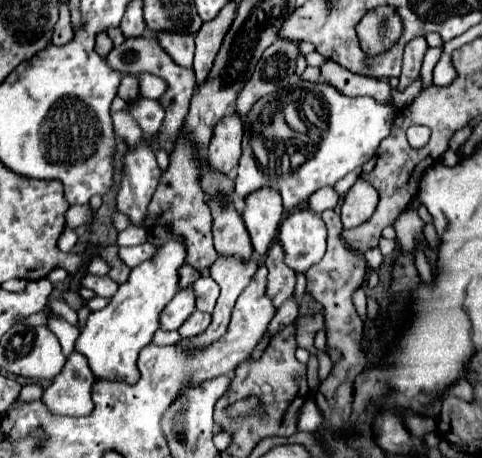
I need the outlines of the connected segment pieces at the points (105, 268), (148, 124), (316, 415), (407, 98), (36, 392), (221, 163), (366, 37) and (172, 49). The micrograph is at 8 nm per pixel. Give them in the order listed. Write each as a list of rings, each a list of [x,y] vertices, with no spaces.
[[[94,258],[92,262],[90,262],[90,266],[87,268],[88,274],[94,274],[98,276],[107,275],[110,270],[110,266],[108,266],[108,260],[104,260],[104,258]]]
[[[138,98],[132,104],[128,104],[128,112],[136,118],[138,126],[142,126],[142,130],[148,132],[150,136],[156,134],[156,130],[160,130],[160,122],[164,118],[164,108],[160,106],[158,100]]]
[[[310,400],[302,406],[302,412],[300,412],[300,422],[298,422],[298,430],[304,430],[304,432],[318,432],[322,430],[322,414],[318,410],[318,406]]]
[[[418,80],[418,82],[414,82],[412,86],[408,86],[404,92],[392,92],[392,96],[394,96],[396,106],[398,106],[398,108],[402,108],[402,106],[410,104],[410,102],[418,96],[418,92],[420,92],[420,80]]]
[[[26,384],[22,390],[20,390],[20,396],[18,400],[24,404],[24,402],[34,402],[34,400],[40,400],[42,398],[42,388],[38,384]]]
[[[236,114],[220,120],[208,144],[208,164],[212,166],[212,170],[220,170],[220,174],[230,174],[238,166],[238,158],[242,154],[242,134],[242,120]]]
[[[380,6],[380,14],[376,14],[376,10],[364,14],[364,18],[356,24],[362,50],[368,56],[375,56],[391,48],[402,34],[401,20],[394,6]]]
[[[164,30],[166,34],[156,34],[156,40],[164,50],[168,50],[168,56],[184,66],[192,68],[192,58],[194,58],[194,36],[190,34],[172,34],[170,30]]]

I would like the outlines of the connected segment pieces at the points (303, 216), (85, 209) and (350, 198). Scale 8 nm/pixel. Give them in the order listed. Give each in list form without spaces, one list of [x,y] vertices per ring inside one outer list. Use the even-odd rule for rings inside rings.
[[[298,210],[282,222],[278,240],[284,246],[284,262],[296,274],[304,274],[322,258],[326,246],[326,226],[318,214]]]
[[[89,204],[71,206],[66,212],[66,225],[70,228],[77,228],[88,225],[92,220],[93,213]]]
[[[358,178],[358,182],[344,196],[340,208],[344,228],[354,228],[364,224],[370,218],[370,214],[376,210],[376,206],[378,206],[376,190],[366,180]]]

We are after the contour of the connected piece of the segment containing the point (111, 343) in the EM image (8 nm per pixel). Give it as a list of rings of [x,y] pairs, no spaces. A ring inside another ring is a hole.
[[[156,226],[149,238],[158,246],[156,256],[130,270],[128,280],[120,284],[110,304],[102,310],[92,312],[86,320],[84,332],[80,332],[80,336],[76,338],[76,352],[80,352],[88,360],[92,374],[100,380],[124,384],[138,382],[138,354],[152,342],[154,332],[160,328],[160,312],[178,292],[178,268],[186,258],[184,244],[165,226]]]

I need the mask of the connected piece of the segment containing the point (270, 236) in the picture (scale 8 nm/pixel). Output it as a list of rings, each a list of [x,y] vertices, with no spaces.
[[[272,188],[258,190],[256,194],[246,198],[244,222],[252,238],[256,256],[264,256],[268,252],[272,240],[276,238],[282,214],[284,214],[282,198]]]

